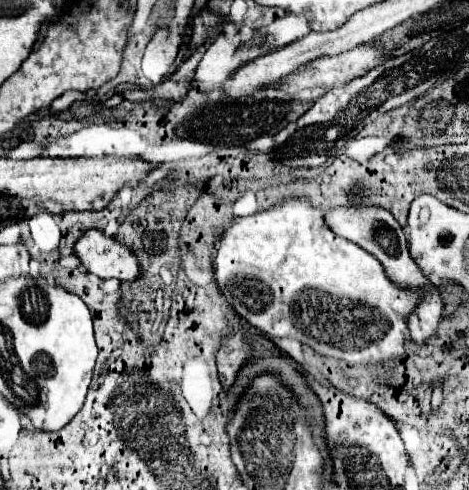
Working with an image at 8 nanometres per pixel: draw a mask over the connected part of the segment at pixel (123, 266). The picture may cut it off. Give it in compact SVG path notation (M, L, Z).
M98 229L86 231L86 233L78 239L74 251L76 251L78 259L82 261L82 265L84 265L92 275L96 275L96 277L100 277L100 279L112 279L112 277L116 277L116 279L120 279L120 281L134 281L136 277L140 277L140 263L138 263L134 251L132 251L130 247L118 243L114 237L106 237L106 235L100 233Z

